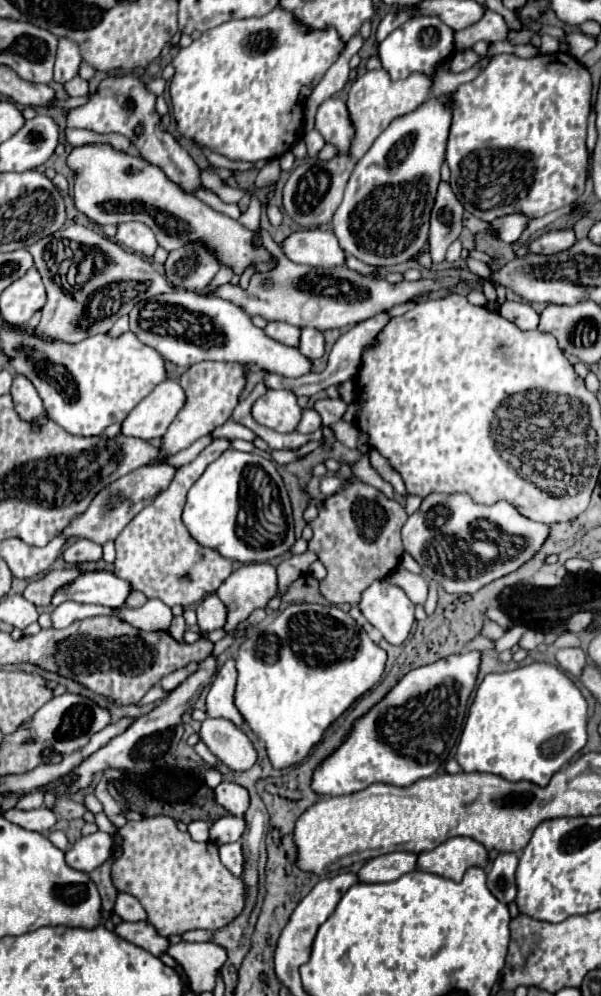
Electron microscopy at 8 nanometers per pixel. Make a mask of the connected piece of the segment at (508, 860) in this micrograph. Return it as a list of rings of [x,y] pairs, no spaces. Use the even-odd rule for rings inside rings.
[[[501,853],[487,873],[487,887],[501,903],[513,903],[517,897],[515,885],[515,869],[517,869],[517,855],[515,853]]]

